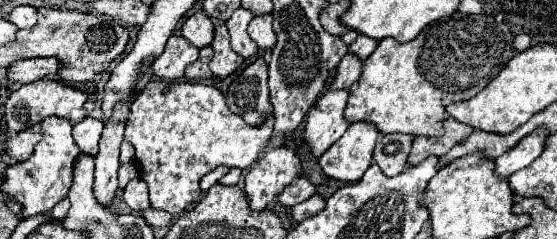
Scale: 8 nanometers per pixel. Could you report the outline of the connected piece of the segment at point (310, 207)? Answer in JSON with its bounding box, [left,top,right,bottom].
[292,194,326,222]

